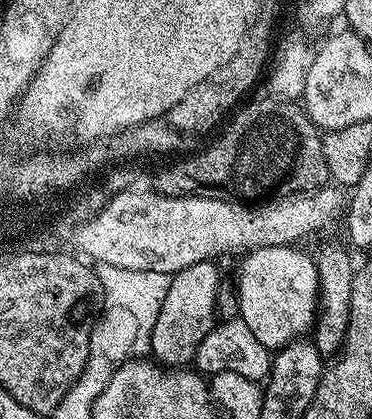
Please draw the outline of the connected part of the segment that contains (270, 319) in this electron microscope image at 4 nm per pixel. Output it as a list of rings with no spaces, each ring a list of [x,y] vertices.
[[[266,245],[250,250],[243,259],[239,265],[238,320],[253,331],[257,343],[272,351],[278,351],[291,341],[302,338],[306,334],[303,332],[306,329],[308,332],[314,326],[319,307],[319,280],[314,256],[310,252],[302,253],[295,245]]]

